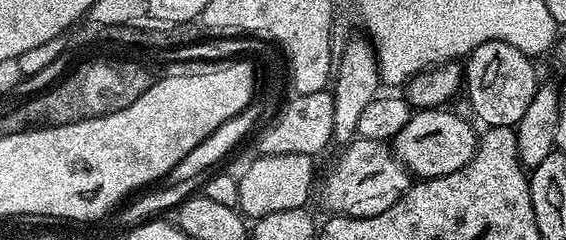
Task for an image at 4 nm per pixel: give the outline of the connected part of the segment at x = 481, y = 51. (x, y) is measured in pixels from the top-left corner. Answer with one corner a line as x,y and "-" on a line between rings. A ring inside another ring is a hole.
487,41
468,54
466,64
466,93
468,89
468,101
476,112
475,120
484,127
516,126
538,88
533,58
518,51
518,47
510,47
510,43

